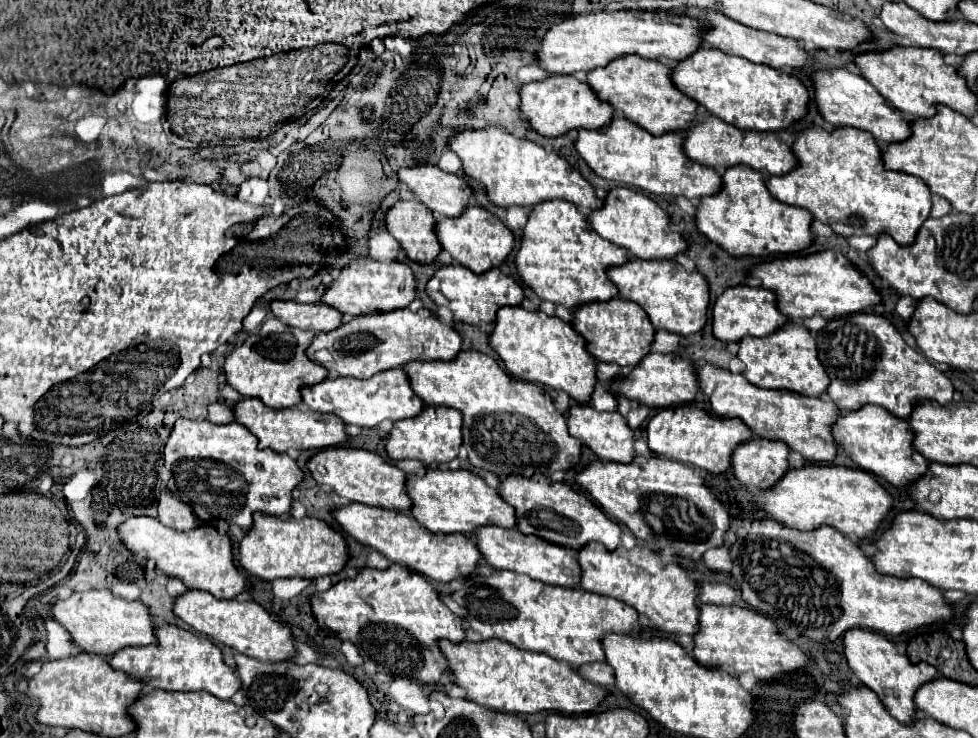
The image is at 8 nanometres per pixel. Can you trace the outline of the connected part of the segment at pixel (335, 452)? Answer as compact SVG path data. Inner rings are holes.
M329 448L323 452L317 452L307 468L311 470L317 484L331 486L339 496L349 498L351 502L375 506L375 508L387 508L387 510L411 510L411 498L405 490L407 474L399 470L395 464L385 462L379 454L357 450L357 448Z

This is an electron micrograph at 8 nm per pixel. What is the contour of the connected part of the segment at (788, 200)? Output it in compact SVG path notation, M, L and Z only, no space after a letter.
M807 128L797 134L793 144L799 166L787 176L771 176L767 180L767 188L771 194L783 204L799 206L809 210L819 222L825 222L833 228L835 234L849 236L881 236L889 234L897 244L911 246L923 222L931 212L931 192L923 180L915 180L915 176L899 176L897 172L887 172L881 160L881 148L875 138L863 130L855 128L835 128L827 132L823 128Z

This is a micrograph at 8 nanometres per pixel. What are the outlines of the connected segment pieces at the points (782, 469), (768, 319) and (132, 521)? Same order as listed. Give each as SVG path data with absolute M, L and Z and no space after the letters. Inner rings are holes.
M751 440L733 452L735 478L749 490L773 488L789 470L789 448L777 440Z
M751 286L727 288L713 306L713 334L721 342L739 342L745 336L765 338L787 322L789 318L785 318L777 308L775 294L765 288L751 288Z
M133 516L121 524L119 534L123 542L133 552L147 552L149 558L155 560L157 568L167 576L183 580L193 590L211 592L219 600L237 598L241 592L251 588L247 576L233 562L233 548L229 536L219 536L211 526L199 526L191 532L175 532L173 528L163 526L157 518L149 516Z

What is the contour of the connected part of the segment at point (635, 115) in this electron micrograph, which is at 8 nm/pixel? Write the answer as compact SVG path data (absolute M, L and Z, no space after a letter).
M623 56L603 68L589 72L589 84L601 100L607 100L619 114L635 122L653 136L665 132L685 132L695 122L697 102L679 92L671 80L671 68L659 60L643 60L641 56Z

